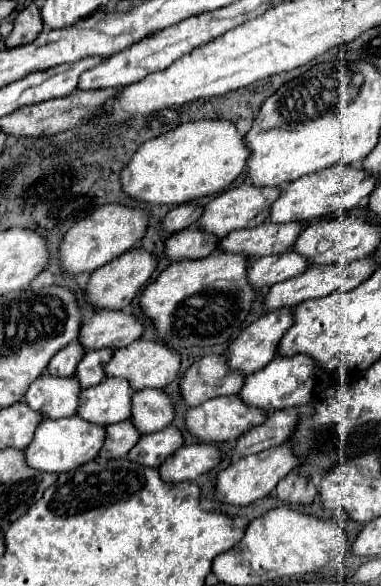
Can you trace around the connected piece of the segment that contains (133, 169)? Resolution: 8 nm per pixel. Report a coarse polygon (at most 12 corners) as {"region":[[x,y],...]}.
{"region":[[227,119],[137,149],[123,191],[181,205],[225,191],[251,149]]}

